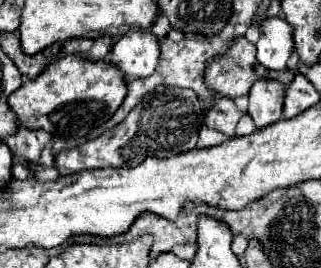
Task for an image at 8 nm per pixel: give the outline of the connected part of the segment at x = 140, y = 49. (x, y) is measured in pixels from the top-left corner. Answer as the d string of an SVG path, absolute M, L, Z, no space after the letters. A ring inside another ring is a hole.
M129 30L121 36L109 54L109 64L119 68L125 80L137 80L153 74L159 62L159 42L151 32Z

